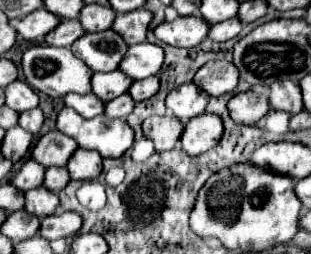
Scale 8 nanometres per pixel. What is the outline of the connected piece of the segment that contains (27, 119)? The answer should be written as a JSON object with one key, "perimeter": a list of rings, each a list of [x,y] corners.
{"perimeter":[[[32,108],[32,110],[20,114],[18,124],[20,124],[24,130],[28,130],[28,132],[38,134],[38,130],[40,130],[42,124],[44,124],[44,114],[42,114],[40,108]]]}

